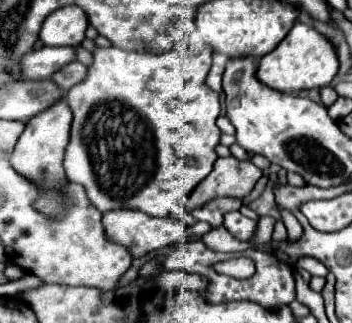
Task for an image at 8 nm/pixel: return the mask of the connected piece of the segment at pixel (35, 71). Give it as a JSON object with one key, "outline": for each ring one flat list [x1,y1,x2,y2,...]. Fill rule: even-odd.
{"outline":[[41,47,21,59,25,79,49,79,67,63,77,61,75,47]]}

